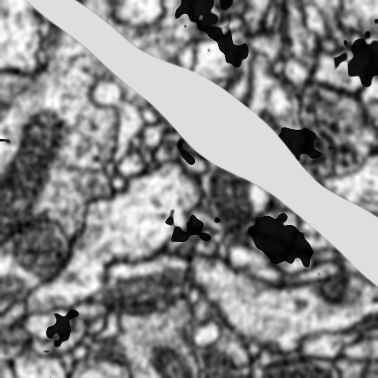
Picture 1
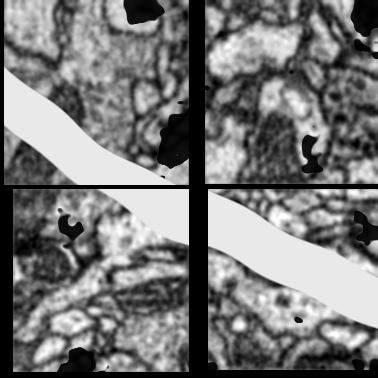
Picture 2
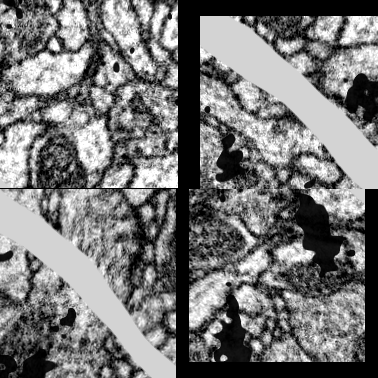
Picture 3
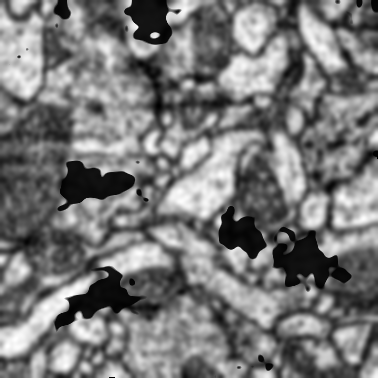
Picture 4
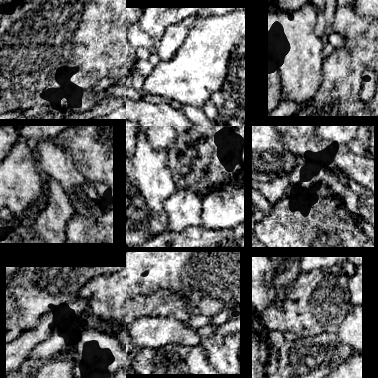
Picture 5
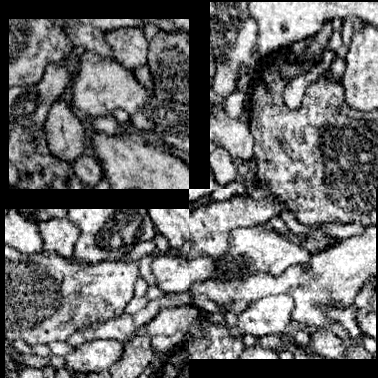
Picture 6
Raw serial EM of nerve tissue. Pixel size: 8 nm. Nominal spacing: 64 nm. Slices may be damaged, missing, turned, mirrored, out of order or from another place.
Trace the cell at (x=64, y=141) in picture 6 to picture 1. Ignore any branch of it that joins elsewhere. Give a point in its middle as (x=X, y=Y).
(x=303, y=44)

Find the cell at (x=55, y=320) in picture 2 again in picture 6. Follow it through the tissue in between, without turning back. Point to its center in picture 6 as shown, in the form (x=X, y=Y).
(x=269, y=316)

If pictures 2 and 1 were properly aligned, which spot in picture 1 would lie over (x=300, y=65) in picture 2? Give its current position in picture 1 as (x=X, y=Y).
(x=286, y=73)

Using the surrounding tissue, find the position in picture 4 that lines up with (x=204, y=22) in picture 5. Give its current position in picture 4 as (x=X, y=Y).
(x=220, y=139)

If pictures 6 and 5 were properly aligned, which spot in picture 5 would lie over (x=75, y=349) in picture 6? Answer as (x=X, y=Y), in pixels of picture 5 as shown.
(x=173, y=328)

